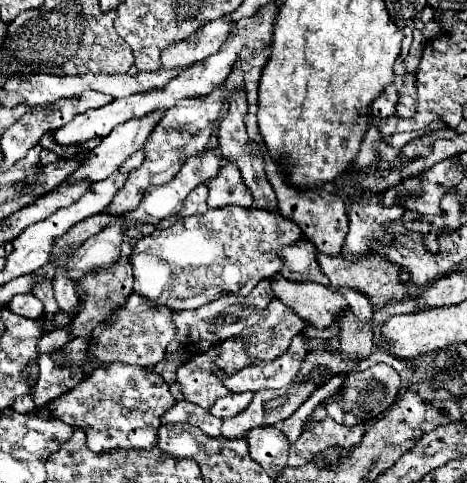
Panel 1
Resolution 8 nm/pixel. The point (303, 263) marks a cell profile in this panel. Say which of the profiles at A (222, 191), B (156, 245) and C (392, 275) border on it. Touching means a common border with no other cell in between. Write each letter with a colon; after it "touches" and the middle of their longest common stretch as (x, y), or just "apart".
A: apart
B: touches (281, 250)
C: touches (324, 275)

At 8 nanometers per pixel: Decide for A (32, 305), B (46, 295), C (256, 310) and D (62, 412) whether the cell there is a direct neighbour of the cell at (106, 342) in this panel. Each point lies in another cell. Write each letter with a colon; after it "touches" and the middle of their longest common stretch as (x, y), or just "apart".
A: apart
B: apart
C: touches (174, 325)
D: touches (113, 363)

